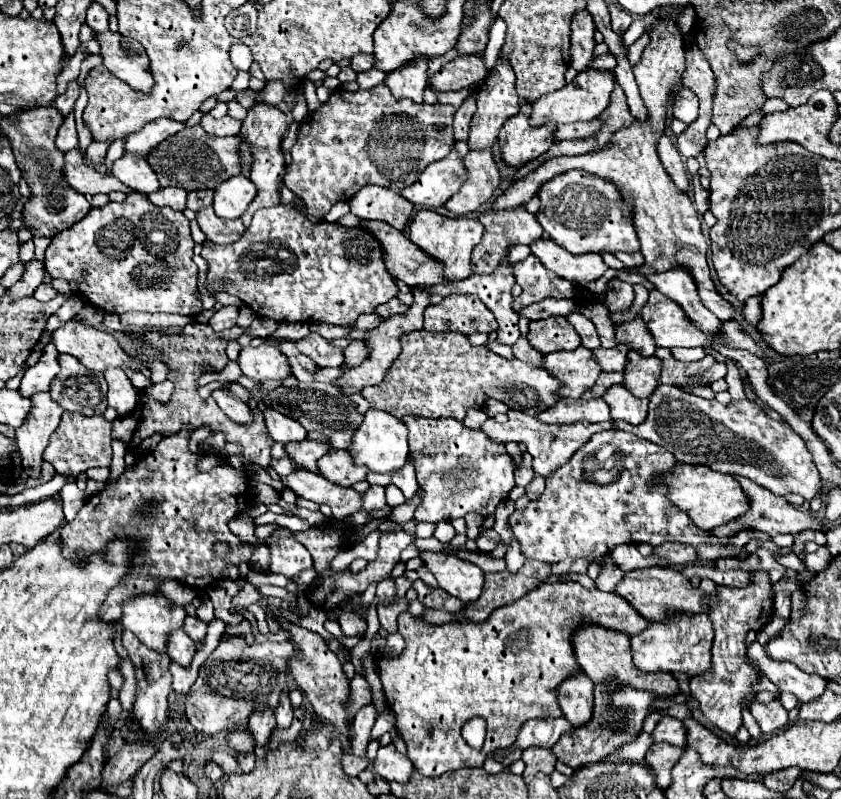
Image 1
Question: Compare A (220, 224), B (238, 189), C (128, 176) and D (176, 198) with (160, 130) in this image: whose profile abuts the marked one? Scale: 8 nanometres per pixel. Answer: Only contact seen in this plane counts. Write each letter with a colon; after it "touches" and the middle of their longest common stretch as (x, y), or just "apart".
A: apart
B: apart
C: touches (135, 154)
D: apart

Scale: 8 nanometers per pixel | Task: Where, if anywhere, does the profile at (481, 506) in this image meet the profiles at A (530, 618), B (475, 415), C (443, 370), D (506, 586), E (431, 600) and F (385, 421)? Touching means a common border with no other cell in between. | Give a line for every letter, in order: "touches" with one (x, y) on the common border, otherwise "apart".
A: apart
B: touches (470, 427)
C: touches (432, 418)
D: apart
E: apart
F: touches (407, 436)

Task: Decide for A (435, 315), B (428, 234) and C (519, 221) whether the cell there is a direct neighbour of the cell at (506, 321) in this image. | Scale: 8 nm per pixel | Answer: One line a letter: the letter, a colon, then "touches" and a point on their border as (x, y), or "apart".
A: touches (478, 300)
B: touches (463, 278)
C: touches (492, 271)

